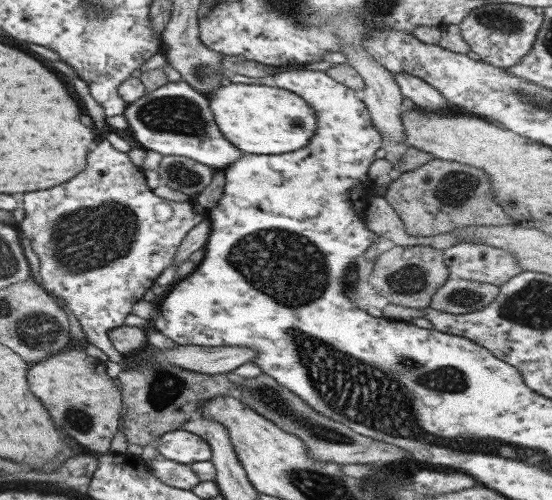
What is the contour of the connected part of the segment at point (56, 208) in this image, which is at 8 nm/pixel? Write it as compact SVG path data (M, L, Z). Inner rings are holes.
M103 139L103 142L97 144L95 150L89 152L87 168L85 168L81 174L77 174L73 180L69 180L69 182L65 182L65 184L61 184L61 186L49 188L49 190L29 192L29 194L23 196L25 219L23 219L19 225L16 225L16 227L19 229L19 232L24 234L31 241L33 252L35 252L37 258L39 258L39 274L41 275L41 280L43 280L45 290L50 295L52 294L61 298L68 308L71 309L71 312L73 312L76 319L82 325L81 327L89 344L105 352L108 356L108 360L117 362L117 364L123 368L127 367L123 363L123 353L117 352L117 349L111 344L110 338L108 337L109 331L125 325L125 318L131 314L133 305L142 300L145 292L151 289L161 272L172 265L177 249L185 236L187 236L187 233L195 228L201 221L205 220L206 215L196 214L195 211L193 211L193 207L189 201L175 202L155 195L153 190L147 185L144 171L133 164L126 152L115 149L107 139Z

